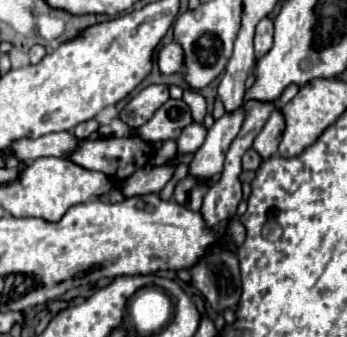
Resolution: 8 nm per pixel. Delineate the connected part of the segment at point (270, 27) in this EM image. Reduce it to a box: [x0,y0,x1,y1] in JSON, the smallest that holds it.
[254,17,274,57]

